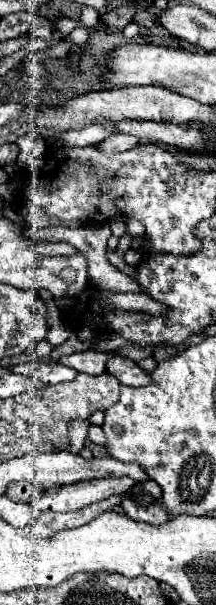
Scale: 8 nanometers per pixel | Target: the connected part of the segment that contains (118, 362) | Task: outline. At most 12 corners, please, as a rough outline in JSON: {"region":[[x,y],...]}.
{"region":[[119,354],[109,356],[107,372],[121,384],[147,386],[145,370]]}

